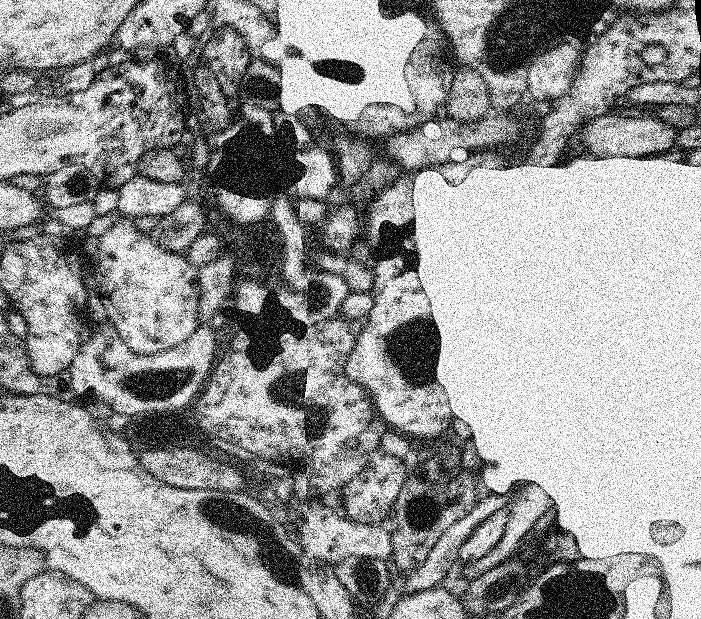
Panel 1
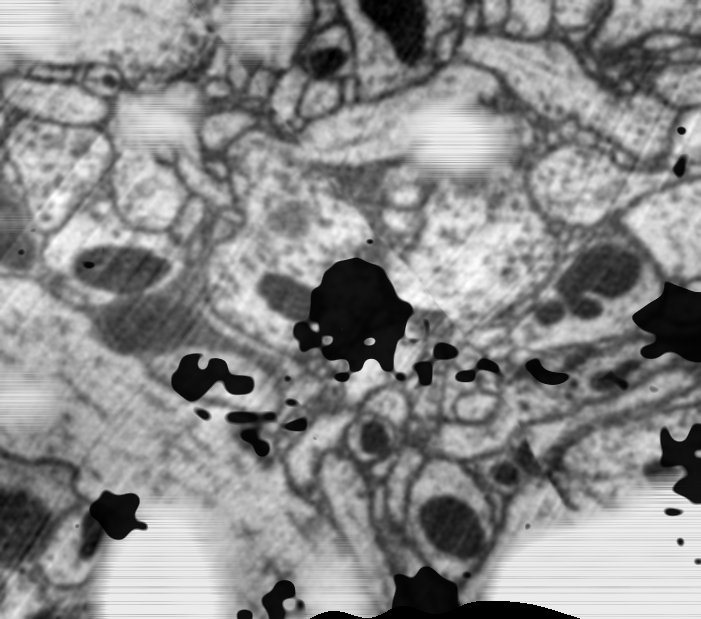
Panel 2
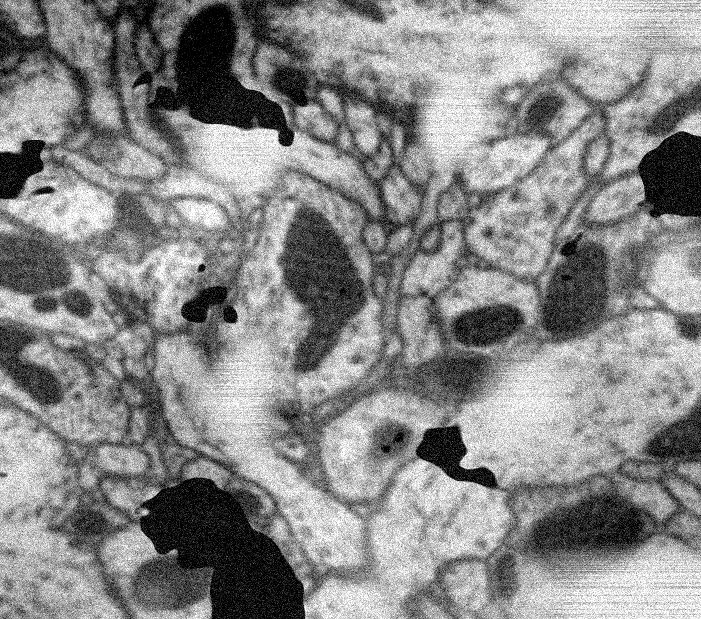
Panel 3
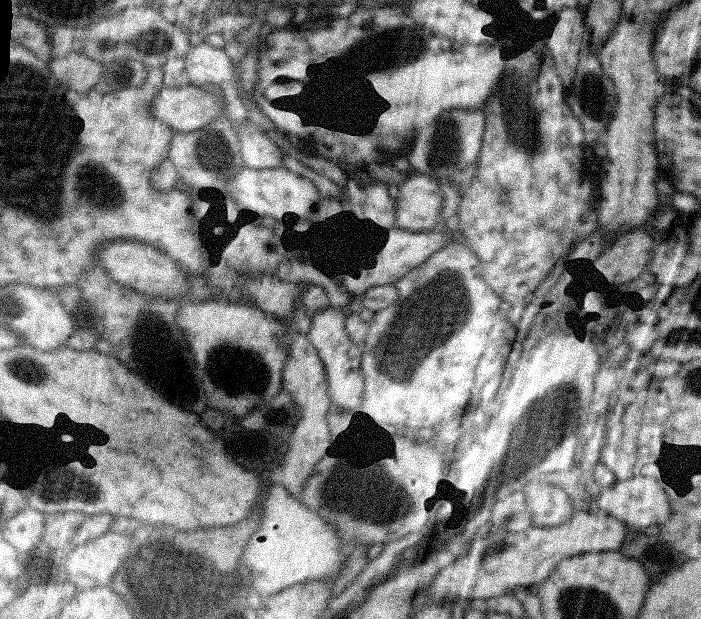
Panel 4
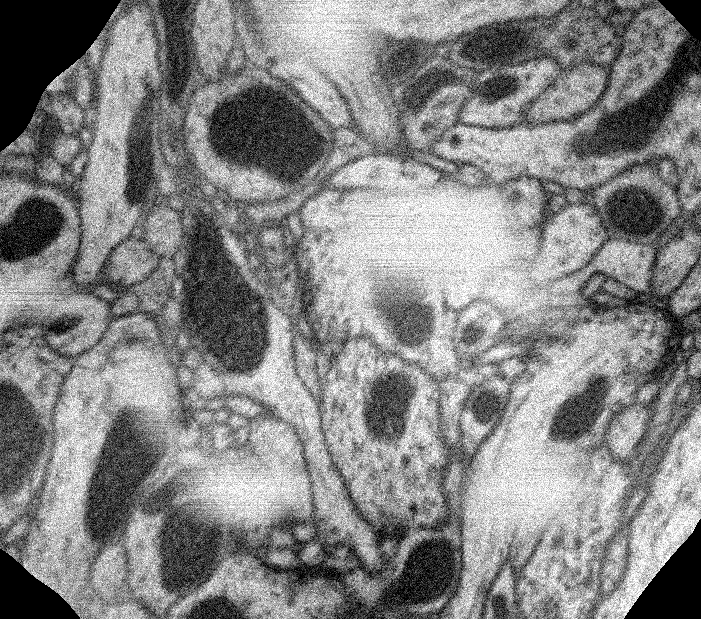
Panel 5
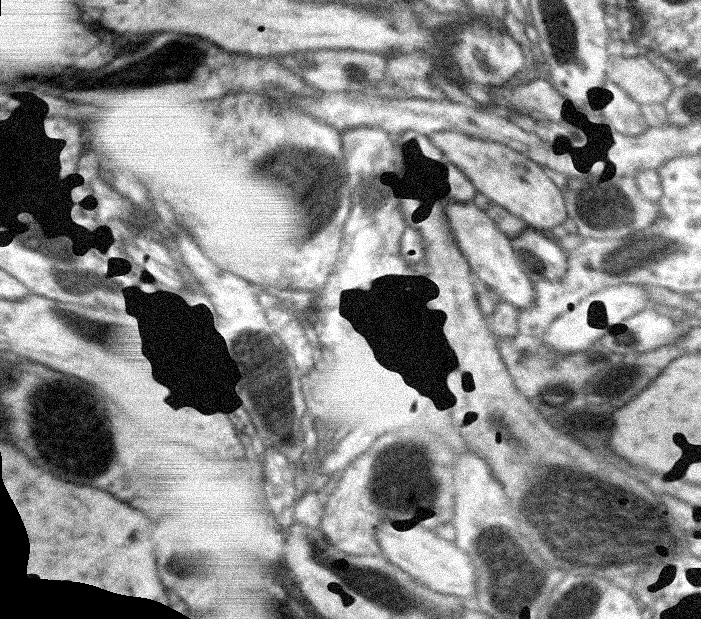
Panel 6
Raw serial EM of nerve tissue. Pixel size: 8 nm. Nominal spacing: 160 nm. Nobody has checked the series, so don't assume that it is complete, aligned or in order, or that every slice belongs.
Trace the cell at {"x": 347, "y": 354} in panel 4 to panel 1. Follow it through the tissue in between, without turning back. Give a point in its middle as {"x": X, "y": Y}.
{"x": 149, "y": 299}

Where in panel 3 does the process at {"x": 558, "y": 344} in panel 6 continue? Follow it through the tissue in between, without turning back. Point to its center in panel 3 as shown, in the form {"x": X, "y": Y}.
{"x": 627, "y": 195}

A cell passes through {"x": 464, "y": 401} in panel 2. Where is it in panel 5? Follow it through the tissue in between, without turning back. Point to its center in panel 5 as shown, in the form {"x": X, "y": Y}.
{"x": 73, "y": 324}

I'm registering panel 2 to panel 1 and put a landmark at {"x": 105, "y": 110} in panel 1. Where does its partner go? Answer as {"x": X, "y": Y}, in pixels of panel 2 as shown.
{"x": 122, "y": 7}

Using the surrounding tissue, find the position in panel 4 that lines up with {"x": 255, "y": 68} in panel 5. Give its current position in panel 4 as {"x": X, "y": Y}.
{"x": 320, "y": 536}

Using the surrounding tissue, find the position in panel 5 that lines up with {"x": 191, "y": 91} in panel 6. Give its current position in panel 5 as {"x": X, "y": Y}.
{"x": 405, "y": 546}

